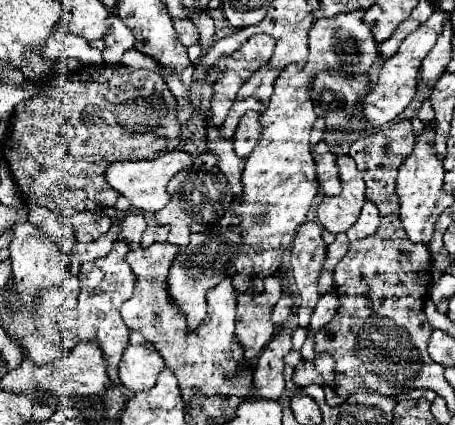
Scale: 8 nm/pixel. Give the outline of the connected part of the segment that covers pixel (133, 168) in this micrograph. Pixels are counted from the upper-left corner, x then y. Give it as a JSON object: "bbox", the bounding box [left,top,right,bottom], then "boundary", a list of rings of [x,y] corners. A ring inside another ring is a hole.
{"bbox":[105,151,193,213],"boundary":[[[169,151],[157,159],[141,159],[141,161],[117,161],[111,163],[109,169],[105,171],[105,179],[107,183],[117,189],[121,195],[125,195],[133,207],[143,209],[147,213],[157,213],[159,209],[163,209],[167,205],[167,201],[171,199],[171,195],[167,193],[167,183],[183,169],[191,169],[193,159],[189,153],[185,151]]]}

